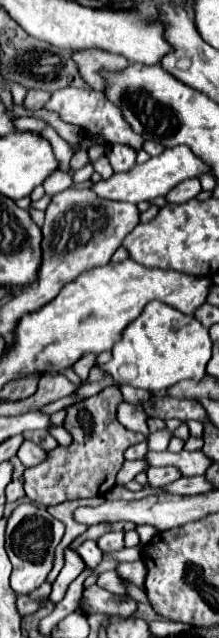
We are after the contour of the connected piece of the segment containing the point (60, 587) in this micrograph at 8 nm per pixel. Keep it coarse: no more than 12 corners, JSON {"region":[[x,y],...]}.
{"region":[[65,549],[65,565],[53,583],[53,603],[83,573],[85,563],[75,549]]}

